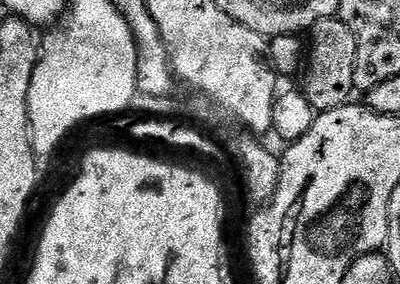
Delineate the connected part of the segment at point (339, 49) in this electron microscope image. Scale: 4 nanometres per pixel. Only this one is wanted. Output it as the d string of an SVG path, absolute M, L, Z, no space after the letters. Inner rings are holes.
M336 16L330 19L322 19L321 22L316 23L310 30L311 36L312 44L310 40L304 70L306 76L302 91L317 113L329 112L349 103L349 100L353 97L357 39L354 38L350 28Z

